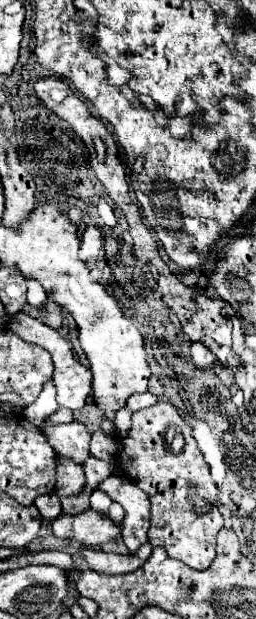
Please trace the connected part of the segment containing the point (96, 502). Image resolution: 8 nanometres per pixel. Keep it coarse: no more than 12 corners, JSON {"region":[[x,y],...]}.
{"region":[[103,490],[91,494],[91,506],[107,512],[111,498]]}

